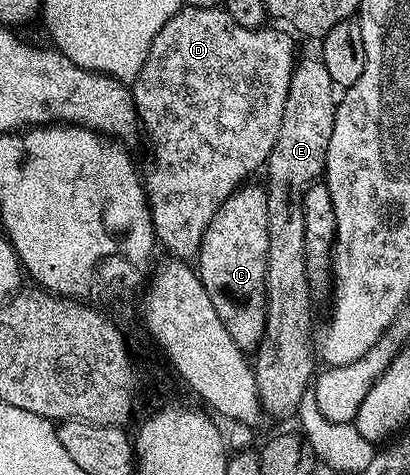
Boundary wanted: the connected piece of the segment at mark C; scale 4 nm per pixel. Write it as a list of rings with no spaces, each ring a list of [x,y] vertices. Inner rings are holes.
[[[243,184],[220,204],[204,232],[200,252],[196,259],[198,279],[204,284],[216,313],[224,320],[228,336],[244,352],[254,352],[264,336],[266,327],[266,273],[268,272],[268,196],[265,185]]]

